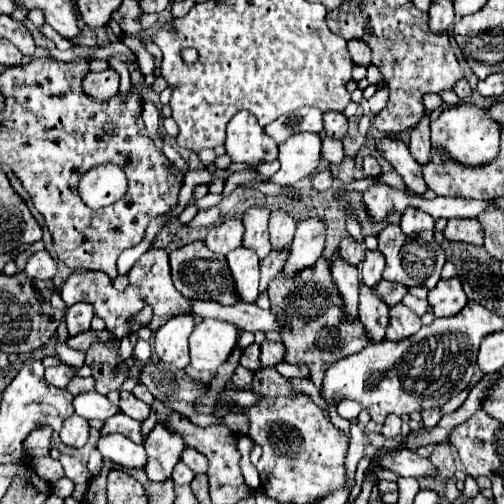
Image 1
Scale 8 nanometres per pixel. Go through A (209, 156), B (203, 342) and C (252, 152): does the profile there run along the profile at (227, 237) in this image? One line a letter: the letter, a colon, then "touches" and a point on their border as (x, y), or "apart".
A: apart
B: apart
C: apart

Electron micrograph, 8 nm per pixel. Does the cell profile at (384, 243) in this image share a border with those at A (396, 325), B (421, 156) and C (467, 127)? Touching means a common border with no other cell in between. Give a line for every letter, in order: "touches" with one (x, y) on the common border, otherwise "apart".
A: apart
B: apart
C: apart

